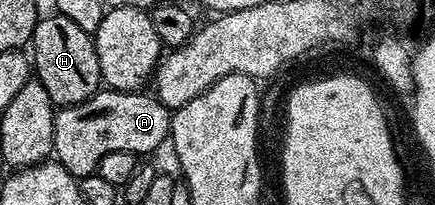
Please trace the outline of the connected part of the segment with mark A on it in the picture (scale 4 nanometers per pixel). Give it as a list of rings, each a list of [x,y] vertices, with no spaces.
[[[102,87],[78,105],[66,105],[53,114],[55,135],[53,157],[75,178],[89,177],[97,172],[103,155],[111,151],[127,151],[134,155],[153,153],[169,141],[171,110],[152,92],[119,91]]]

